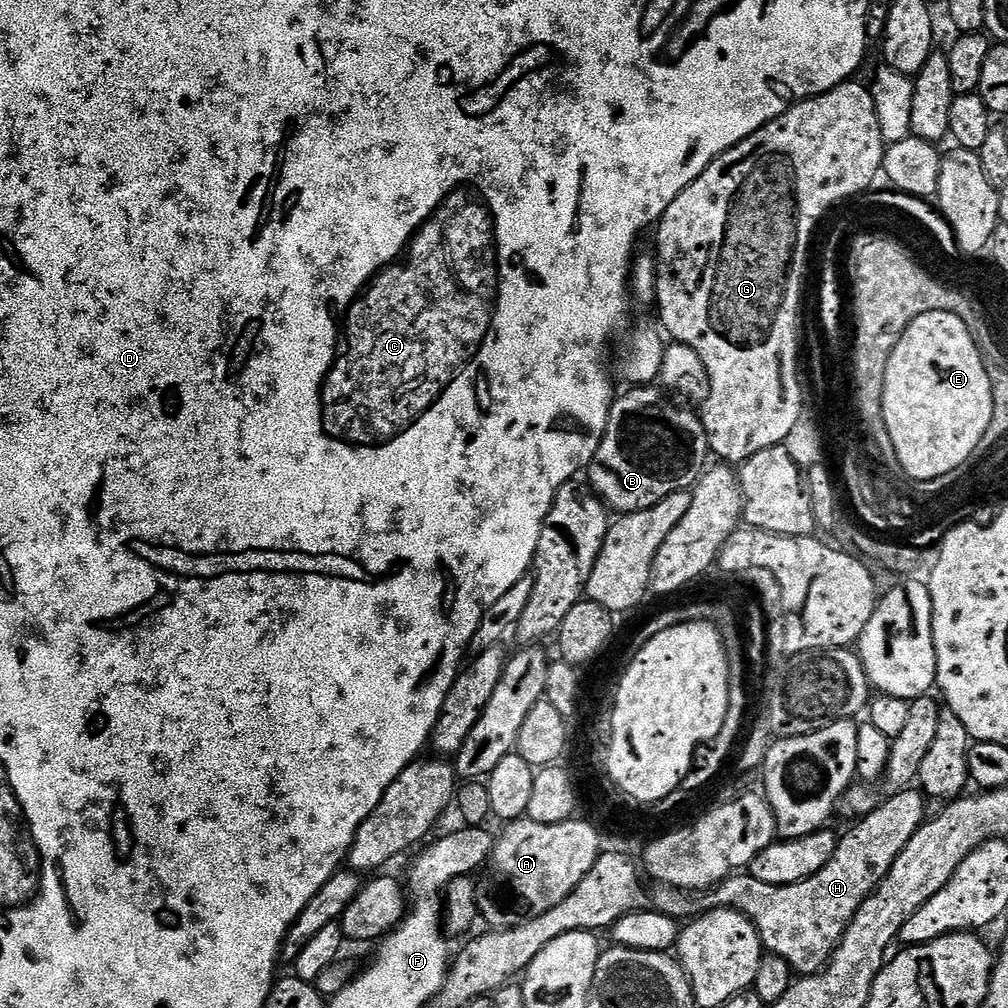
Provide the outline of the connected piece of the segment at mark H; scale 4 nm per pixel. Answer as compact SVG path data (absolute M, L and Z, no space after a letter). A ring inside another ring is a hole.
M912 791L889 795L869 816L859 817L856 825L837 839L831 862L810 878L774 886L758 882L751 874L733 874L711 889L711 903L742 913L756 927L761 945L771 955L781 956L793 973L821 971L862 902L884 881L906 842L924 823L925 797Z

